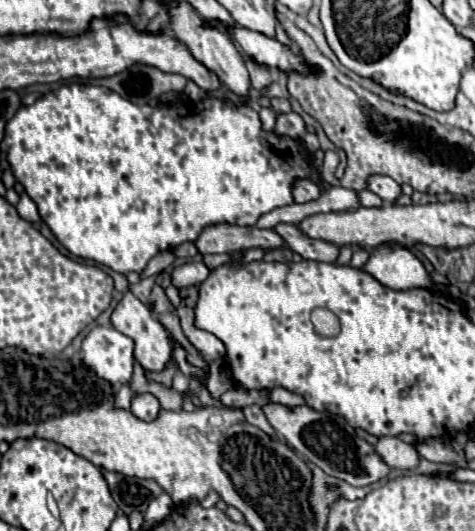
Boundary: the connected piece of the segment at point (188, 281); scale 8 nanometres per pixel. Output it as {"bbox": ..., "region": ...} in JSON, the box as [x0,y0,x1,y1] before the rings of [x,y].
{"bbox":[172,262,210,288],"region":[[[188,262],[188,264],[174,268],[172,284],[178,288],[196,286],[196,284],[202,284],[202,280],[206,280],[208,274],[210,274],[210,270],[206,268],[204,262]]]}

